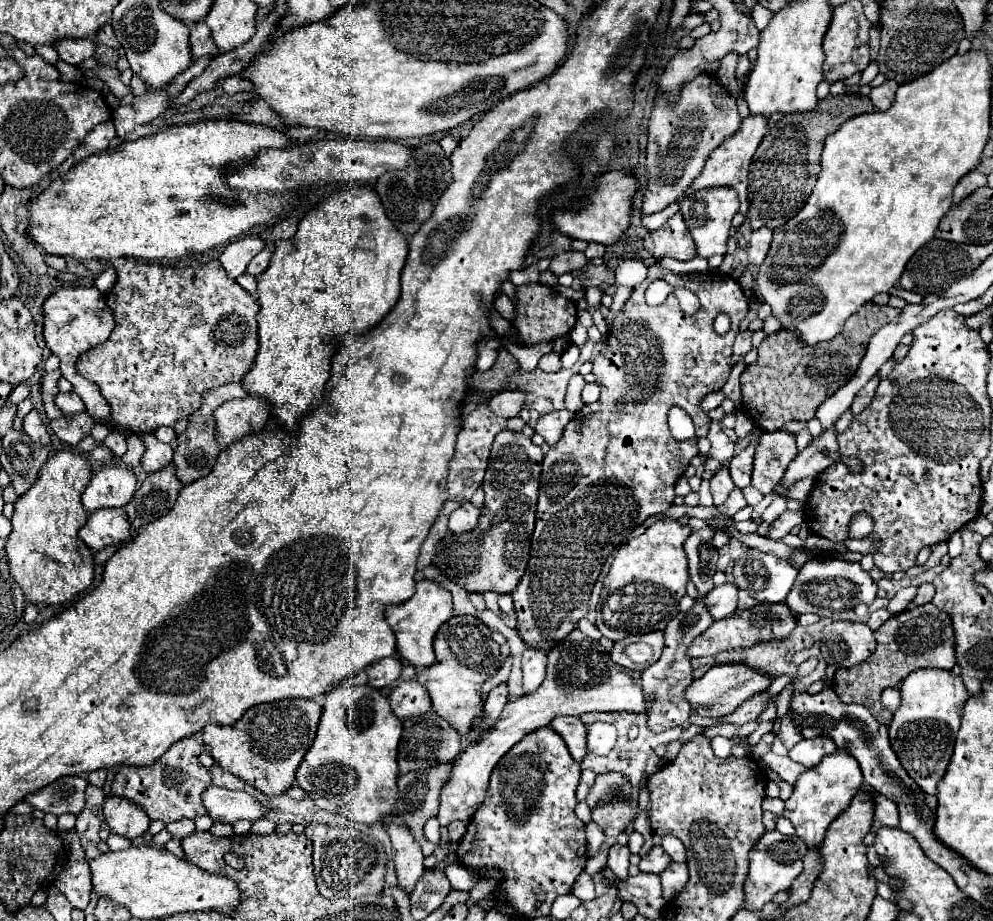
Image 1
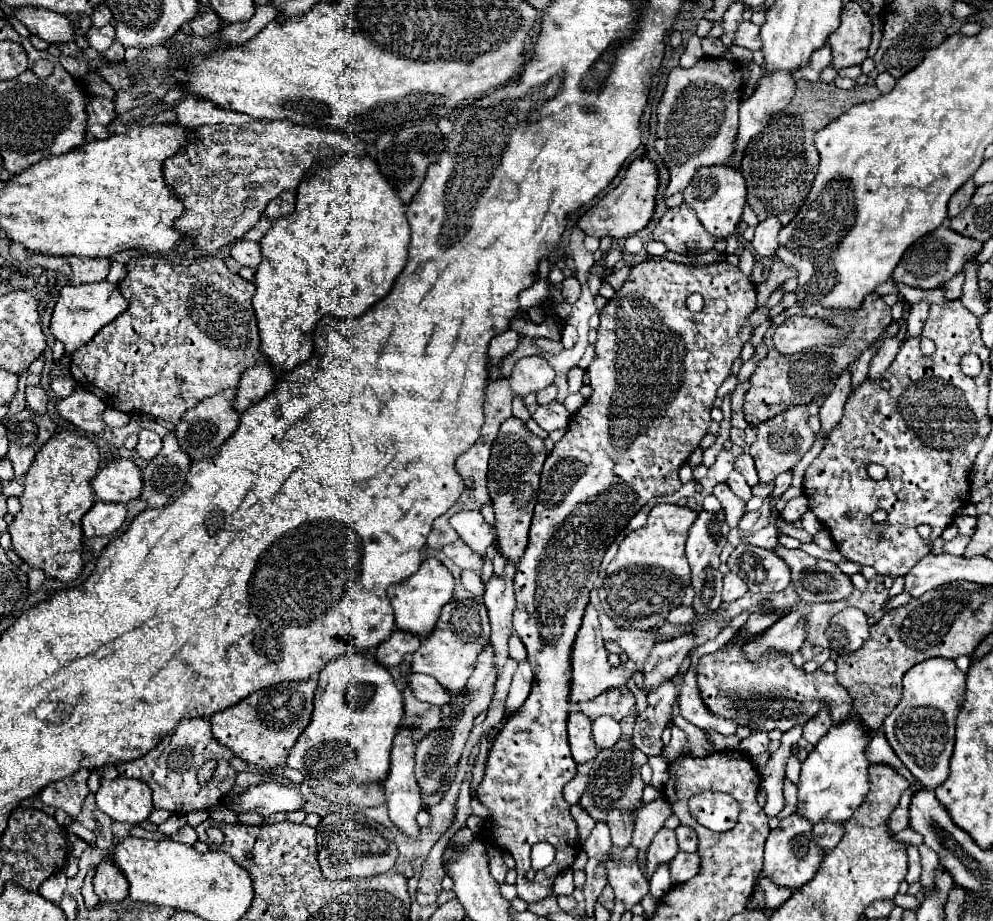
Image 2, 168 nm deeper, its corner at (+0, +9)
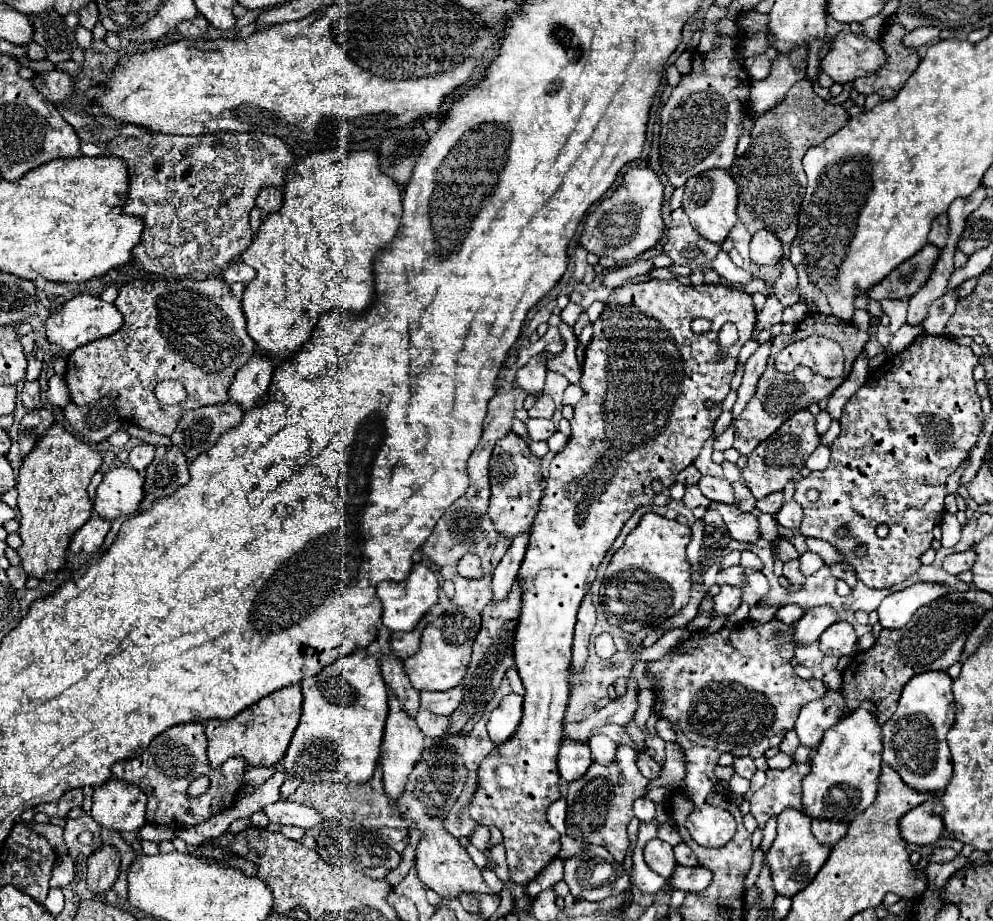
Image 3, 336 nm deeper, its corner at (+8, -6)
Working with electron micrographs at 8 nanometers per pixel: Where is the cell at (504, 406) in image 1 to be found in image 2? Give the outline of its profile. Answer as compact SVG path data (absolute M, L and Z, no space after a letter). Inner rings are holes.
M542 356L520 358L512 370L510 386L516 396L524 398L530 392L540 392L554 382L554 368Z

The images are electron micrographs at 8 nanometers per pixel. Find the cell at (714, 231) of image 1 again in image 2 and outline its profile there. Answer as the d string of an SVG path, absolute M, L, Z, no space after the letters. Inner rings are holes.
M730 164L704 166L694 174L688 188L684 190L684 202L696 210L698 220L712 236L726 238L736 232L736 224L740 222L740 216L746 204L744 176L740 170L736 170L736 166L730 166Z

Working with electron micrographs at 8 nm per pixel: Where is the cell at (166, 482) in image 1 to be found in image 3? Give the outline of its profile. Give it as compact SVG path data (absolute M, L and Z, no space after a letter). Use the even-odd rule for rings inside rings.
M176 445L156 447L156 455L146 469L144 495L154 501L170 497L178 487L190 481L184 453Z

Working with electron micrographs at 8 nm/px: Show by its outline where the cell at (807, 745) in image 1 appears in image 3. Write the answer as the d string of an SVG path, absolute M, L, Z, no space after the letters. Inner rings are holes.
M828 691L822 699L804 705L796 719L796 735L800 739L800 745L814 749L824 737L824 731L838 723L842 707L844 701L838 691Z

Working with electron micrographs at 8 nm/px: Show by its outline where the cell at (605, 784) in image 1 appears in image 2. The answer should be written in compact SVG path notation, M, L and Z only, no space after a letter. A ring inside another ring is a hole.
M620 740L612 748L600 750L588 772L588 786L580 798L580 806L592 818L604 818L604 822L610 826L614 846L630 846L634 830L632 812L636 812L642 806L642 790L646 788L646 784L640 778L640 768L646 762L648 758L638 748L634 748L632 742Z

